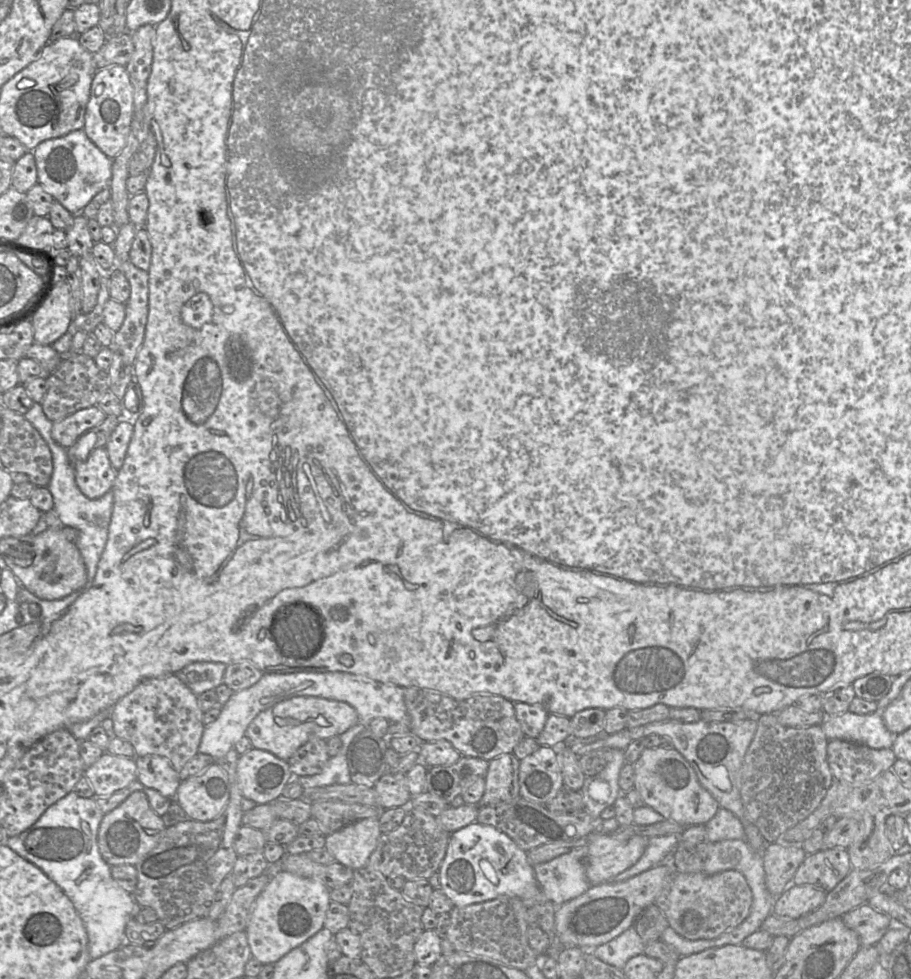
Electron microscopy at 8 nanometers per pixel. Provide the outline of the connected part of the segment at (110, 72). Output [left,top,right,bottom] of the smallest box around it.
[84,65,134,159]

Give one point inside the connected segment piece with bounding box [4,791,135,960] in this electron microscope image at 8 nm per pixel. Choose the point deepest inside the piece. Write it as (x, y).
(56, 844)

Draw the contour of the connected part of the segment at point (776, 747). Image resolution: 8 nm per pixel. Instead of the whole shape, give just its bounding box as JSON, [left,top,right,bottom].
[740,713,834,844]

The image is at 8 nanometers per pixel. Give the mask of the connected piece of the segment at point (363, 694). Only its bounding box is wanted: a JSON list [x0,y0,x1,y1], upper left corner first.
[198,672,410,789]

